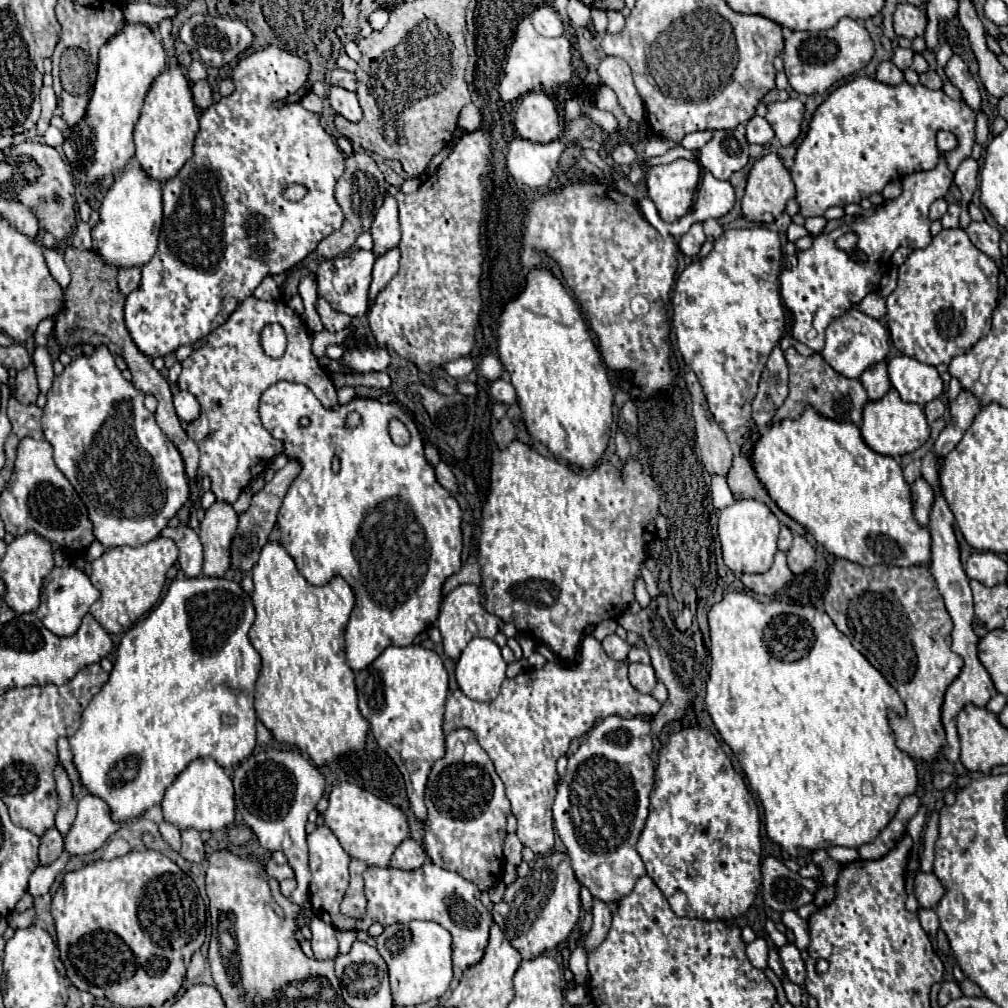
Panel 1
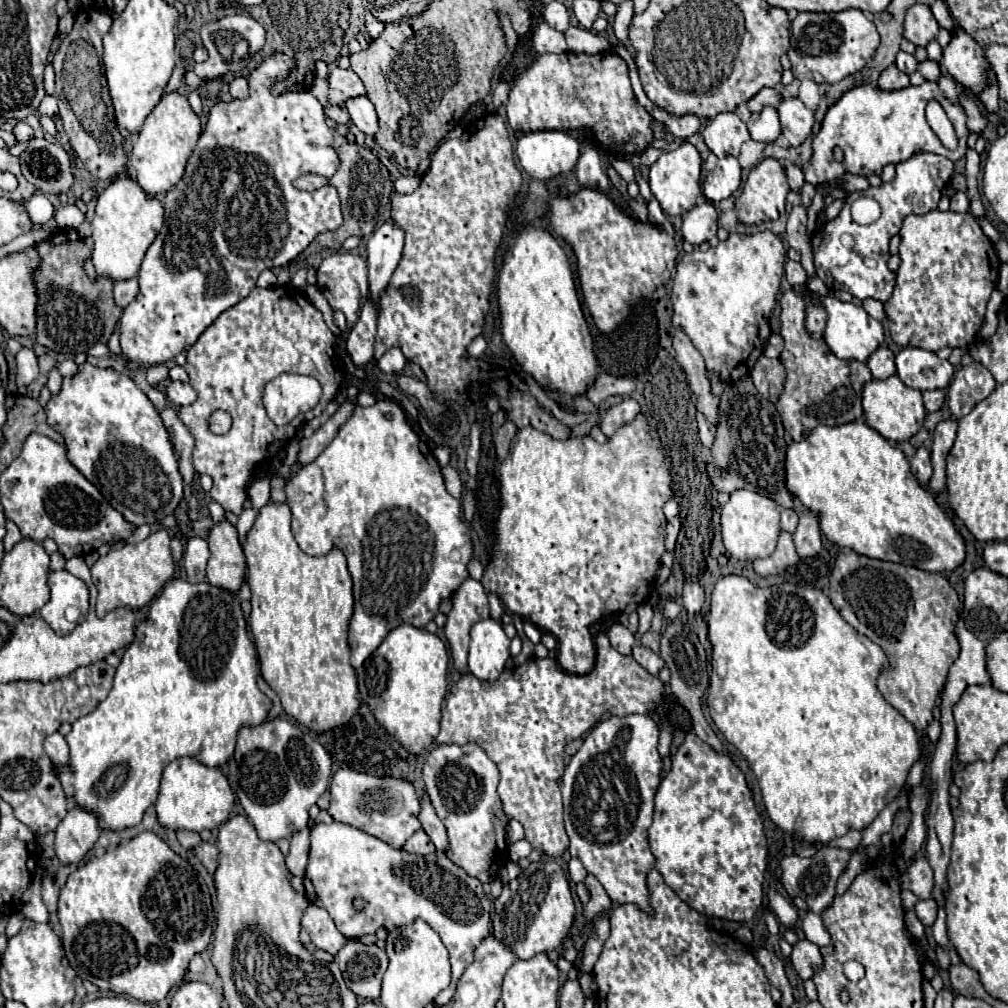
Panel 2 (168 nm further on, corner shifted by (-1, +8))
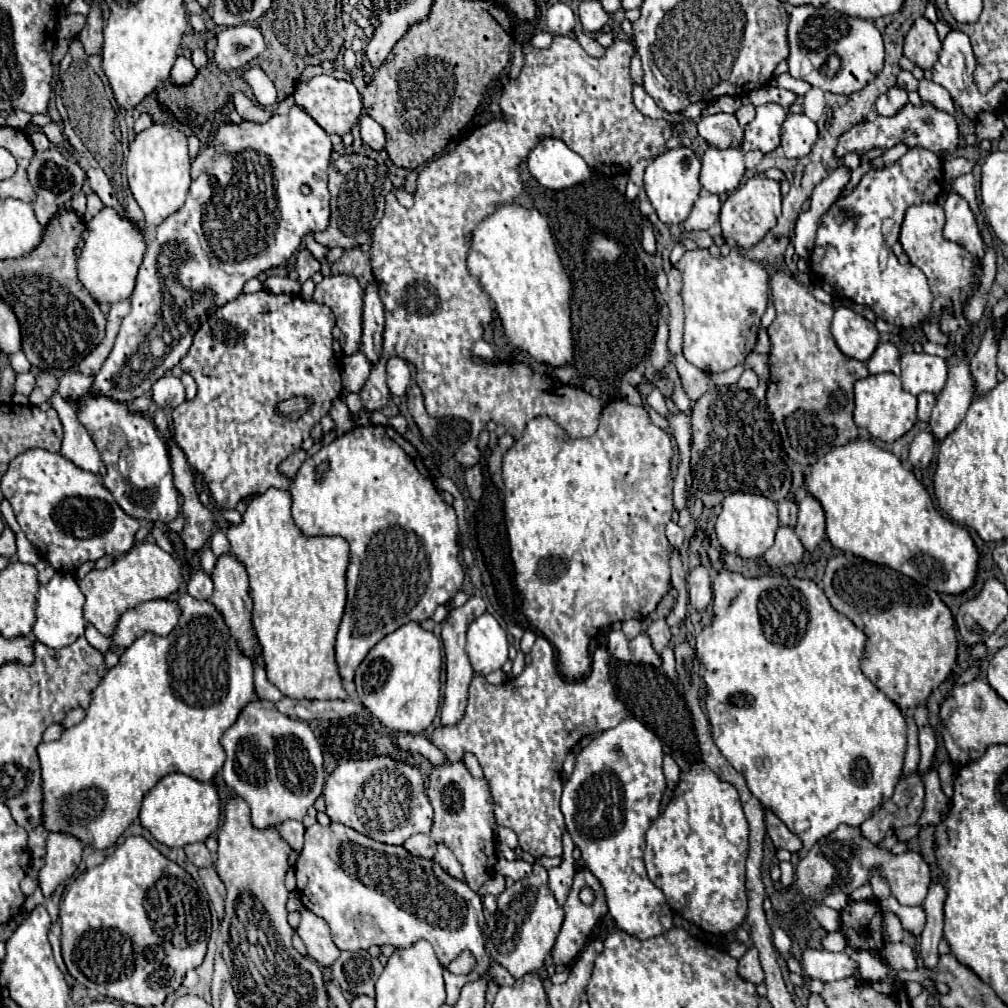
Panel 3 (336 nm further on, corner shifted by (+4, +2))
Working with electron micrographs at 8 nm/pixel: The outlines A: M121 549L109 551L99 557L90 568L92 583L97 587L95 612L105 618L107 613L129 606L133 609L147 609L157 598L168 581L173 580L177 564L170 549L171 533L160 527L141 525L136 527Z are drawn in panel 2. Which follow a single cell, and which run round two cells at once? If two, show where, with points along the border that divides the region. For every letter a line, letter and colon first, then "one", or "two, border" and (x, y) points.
A: two, border (153, 527), (143, 540), (126, 543)

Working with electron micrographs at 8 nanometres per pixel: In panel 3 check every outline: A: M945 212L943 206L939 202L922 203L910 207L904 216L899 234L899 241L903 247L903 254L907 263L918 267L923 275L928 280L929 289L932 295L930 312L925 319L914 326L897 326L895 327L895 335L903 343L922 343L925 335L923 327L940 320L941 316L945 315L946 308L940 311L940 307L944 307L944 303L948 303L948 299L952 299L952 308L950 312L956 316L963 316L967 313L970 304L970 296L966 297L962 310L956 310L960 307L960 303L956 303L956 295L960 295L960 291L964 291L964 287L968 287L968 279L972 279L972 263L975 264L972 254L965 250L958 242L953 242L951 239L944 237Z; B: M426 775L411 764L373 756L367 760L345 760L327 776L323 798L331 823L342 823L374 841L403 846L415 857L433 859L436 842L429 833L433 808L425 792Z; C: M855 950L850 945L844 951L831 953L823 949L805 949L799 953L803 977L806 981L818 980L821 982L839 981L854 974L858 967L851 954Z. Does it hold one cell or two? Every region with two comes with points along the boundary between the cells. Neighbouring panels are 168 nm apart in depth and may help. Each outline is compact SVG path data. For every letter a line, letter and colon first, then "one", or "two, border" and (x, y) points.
A: one
B: two, border (428, 835), (421, 832), (414, 833), (403, 845)
C: one

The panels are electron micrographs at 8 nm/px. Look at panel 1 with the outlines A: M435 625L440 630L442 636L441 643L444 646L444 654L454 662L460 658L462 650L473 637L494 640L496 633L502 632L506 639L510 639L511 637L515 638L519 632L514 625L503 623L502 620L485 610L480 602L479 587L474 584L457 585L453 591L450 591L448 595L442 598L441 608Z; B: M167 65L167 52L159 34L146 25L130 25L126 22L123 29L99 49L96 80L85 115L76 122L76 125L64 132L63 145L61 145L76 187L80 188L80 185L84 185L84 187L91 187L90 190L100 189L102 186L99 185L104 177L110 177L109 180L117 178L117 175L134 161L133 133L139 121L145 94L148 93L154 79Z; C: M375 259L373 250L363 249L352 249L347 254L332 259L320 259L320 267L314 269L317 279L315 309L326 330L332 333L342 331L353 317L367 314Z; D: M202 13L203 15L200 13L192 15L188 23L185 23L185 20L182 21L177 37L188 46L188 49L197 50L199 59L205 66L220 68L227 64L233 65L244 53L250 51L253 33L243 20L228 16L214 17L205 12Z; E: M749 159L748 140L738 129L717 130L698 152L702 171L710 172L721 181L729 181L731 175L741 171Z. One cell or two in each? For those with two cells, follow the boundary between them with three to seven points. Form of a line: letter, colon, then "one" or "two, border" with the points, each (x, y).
A: one
B: one
C: two, border (317, 294), (321, 294), (335, 310), (349, 314), (352, 318)
D: one
E: one

